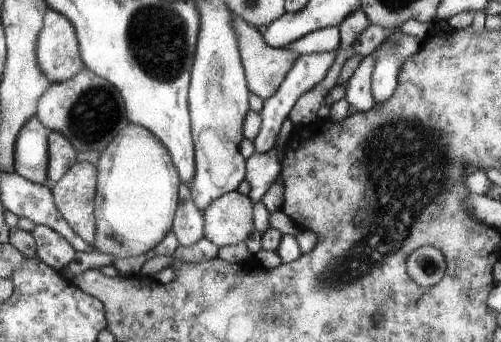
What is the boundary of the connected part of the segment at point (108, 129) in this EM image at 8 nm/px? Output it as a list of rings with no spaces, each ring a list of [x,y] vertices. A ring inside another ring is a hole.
[[[86,68],[69,81],[51,84],[38,101],[35,115],[50,131],[66,135],[78,153],[88,150],[101,153],[130,123],[121,92],[111,82]]]

